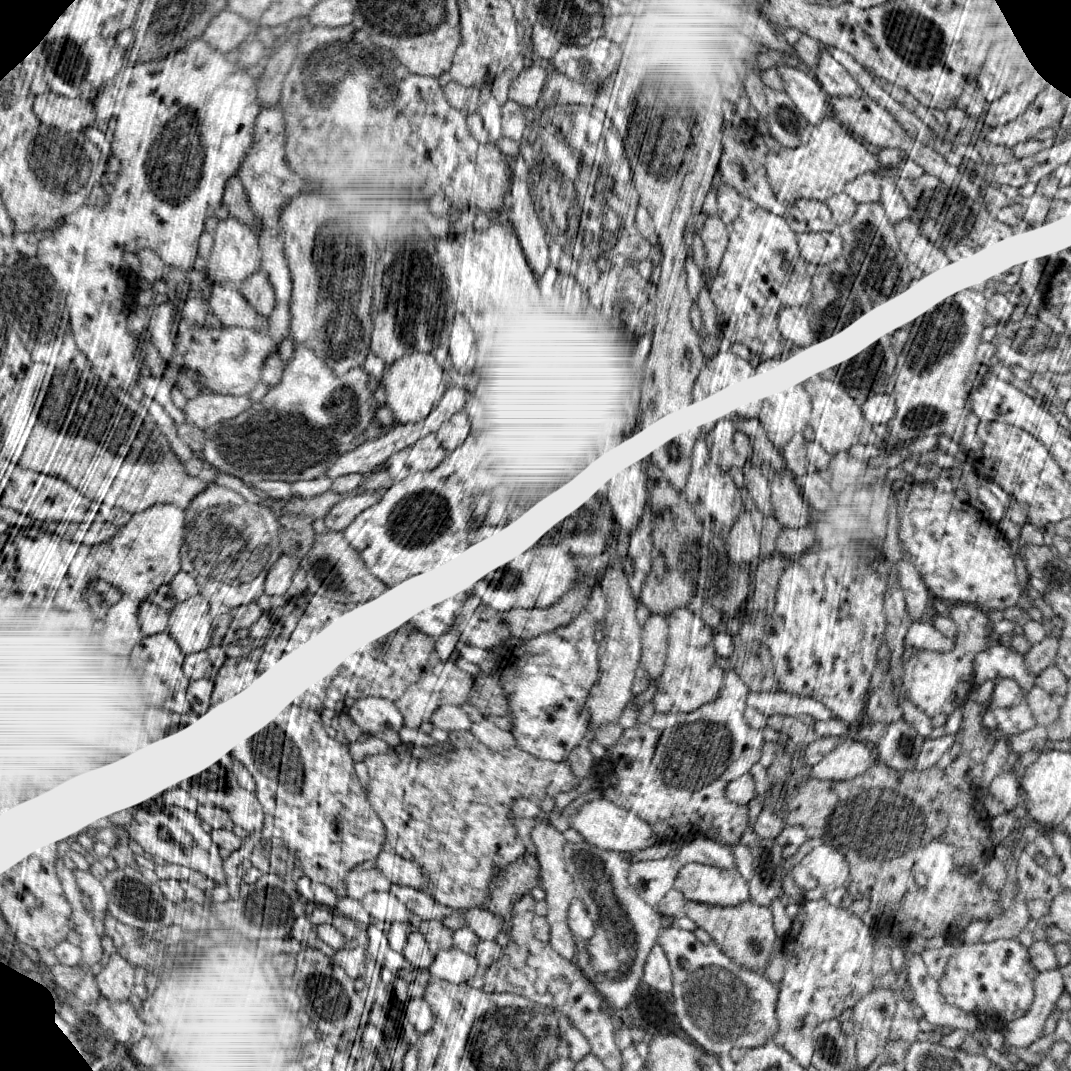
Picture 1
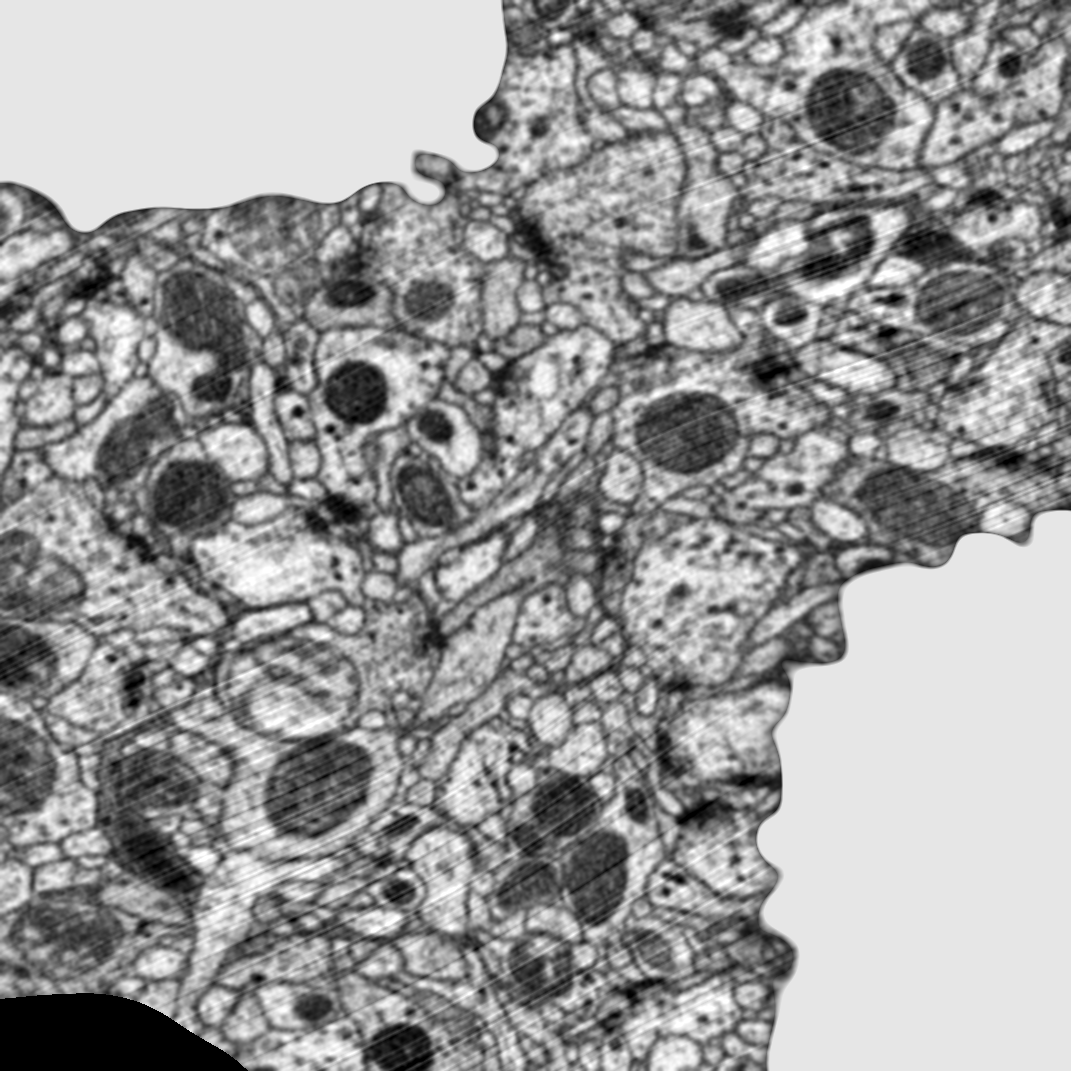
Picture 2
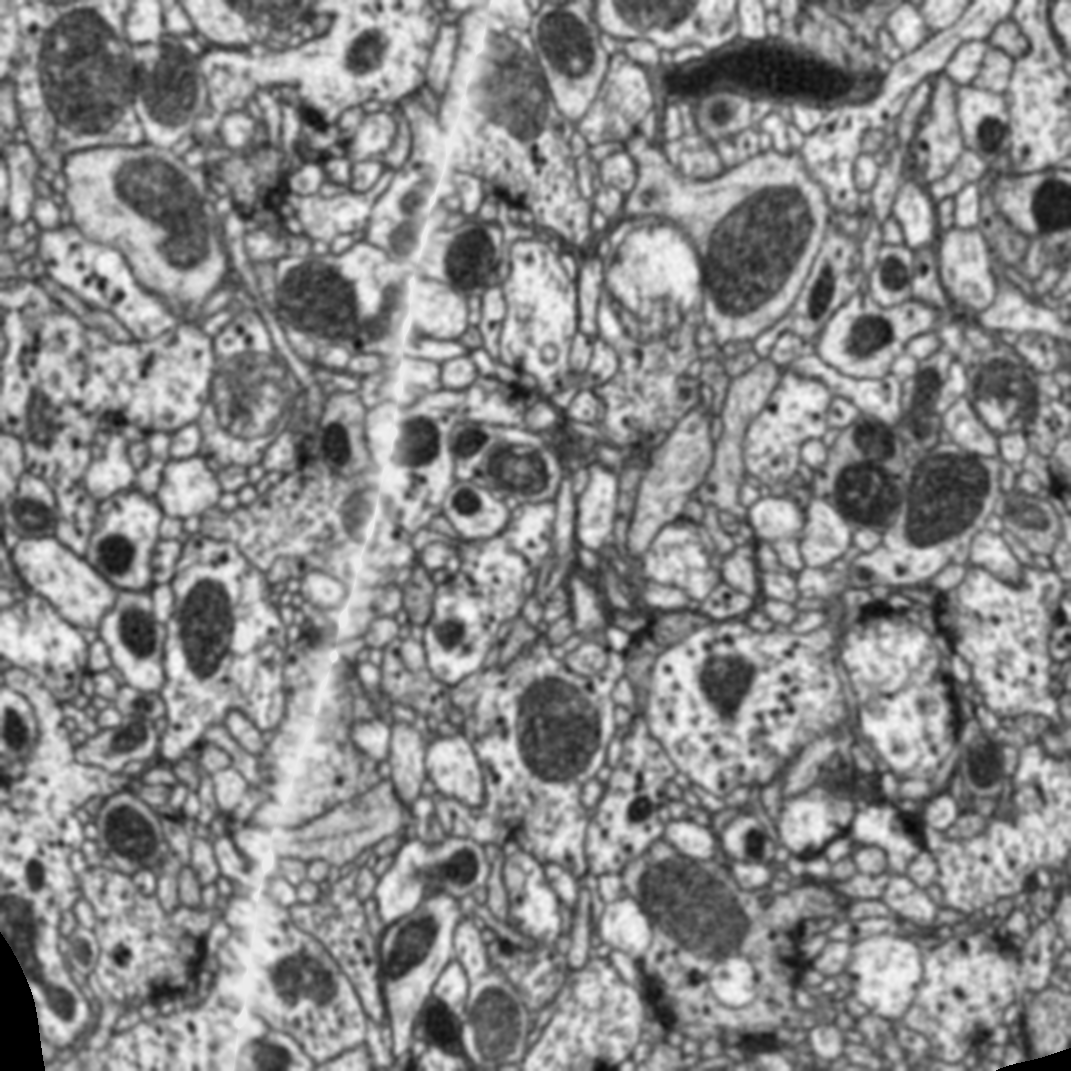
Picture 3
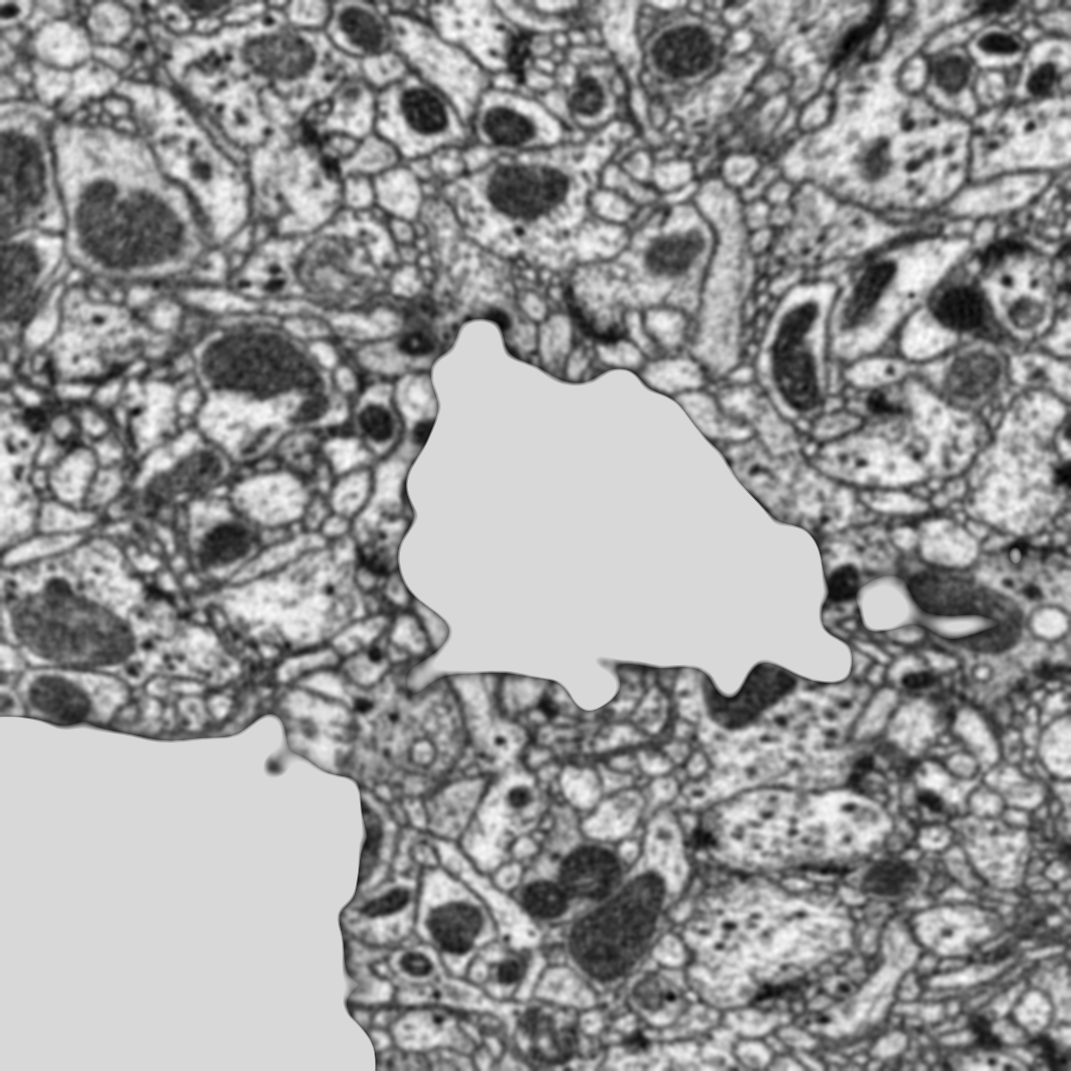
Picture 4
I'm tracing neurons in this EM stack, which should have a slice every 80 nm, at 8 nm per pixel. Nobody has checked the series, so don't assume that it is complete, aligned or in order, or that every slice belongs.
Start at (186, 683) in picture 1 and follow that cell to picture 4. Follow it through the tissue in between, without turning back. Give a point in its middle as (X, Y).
(411, 118)

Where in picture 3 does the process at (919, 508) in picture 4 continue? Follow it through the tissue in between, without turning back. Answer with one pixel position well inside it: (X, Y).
(567, 888)

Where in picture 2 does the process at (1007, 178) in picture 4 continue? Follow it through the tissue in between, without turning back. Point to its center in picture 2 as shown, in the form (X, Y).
(1021, 139)

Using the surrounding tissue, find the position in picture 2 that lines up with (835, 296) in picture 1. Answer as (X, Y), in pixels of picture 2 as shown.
(535, 827)

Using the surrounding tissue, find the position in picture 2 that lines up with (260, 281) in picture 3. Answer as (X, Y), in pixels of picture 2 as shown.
(167, 257)

